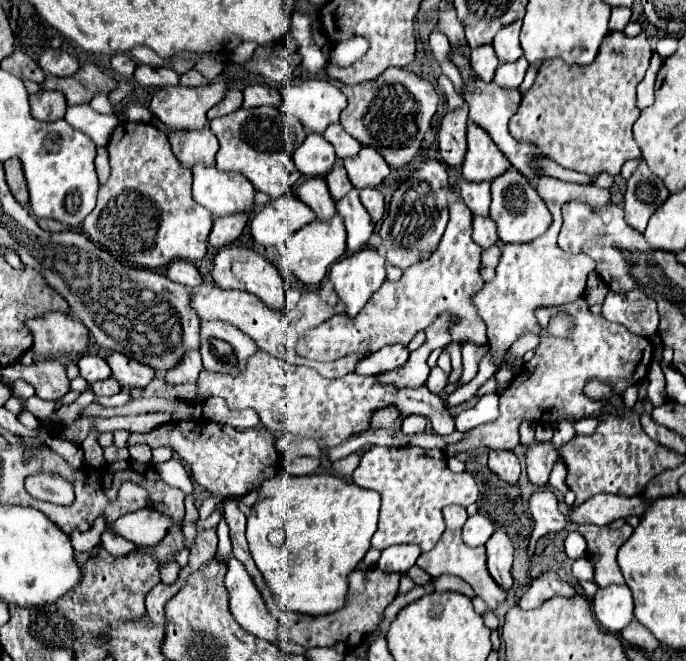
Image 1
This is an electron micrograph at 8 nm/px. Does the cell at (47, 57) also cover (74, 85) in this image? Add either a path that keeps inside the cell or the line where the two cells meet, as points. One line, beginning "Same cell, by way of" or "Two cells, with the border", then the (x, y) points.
Two cells, with the border (46, 75), (58, 76), (62, 79), (68, 78), (69, 76), (73, 76), (73, 74), (76, 74), (80, 66)

